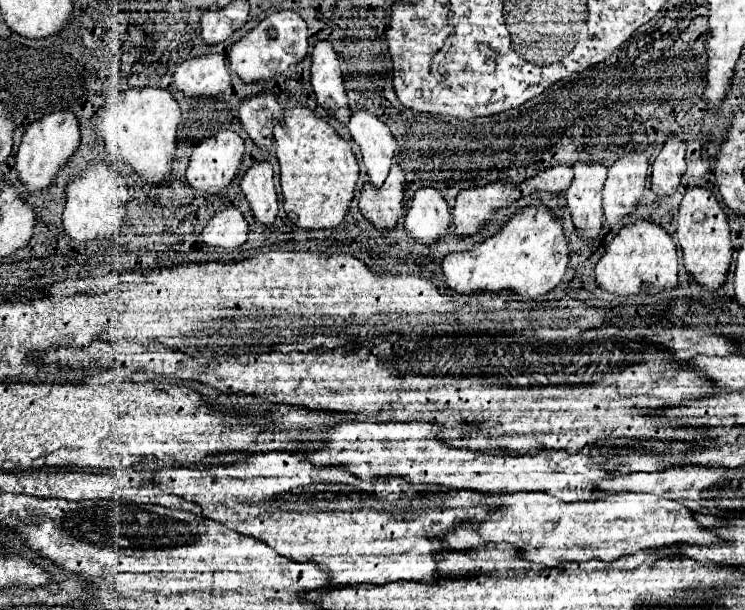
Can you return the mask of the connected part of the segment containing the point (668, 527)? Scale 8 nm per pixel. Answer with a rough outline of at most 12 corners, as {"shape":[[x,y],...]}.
{"shape":[[619,492],[595,506],[501,494],[449,550],[507,542],[537,564],[727,544],[695,512]]}

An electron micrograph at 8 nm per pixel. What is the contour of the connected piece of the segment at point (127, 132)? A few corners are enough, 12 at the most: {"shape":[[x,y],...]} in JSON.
{"shape":[[169,88],[123,92],[101,128],[111,160],[163,184],[179,104]]}

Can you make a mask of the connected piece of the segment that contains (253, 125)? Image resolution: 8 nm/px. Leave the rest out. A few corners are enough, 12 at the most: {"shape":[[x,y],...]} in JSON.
{"shape":[[273,92],[239,104],[239,122],[261,148],[271,148],[271,120],[281,108]]}

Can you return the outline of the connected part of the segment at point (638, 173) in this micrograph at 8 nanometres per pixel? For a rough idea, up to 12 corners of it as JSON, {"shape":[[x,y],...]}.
{"shape":[[645,150],[609,166],[607,224],[635,210],[649,176]]}

